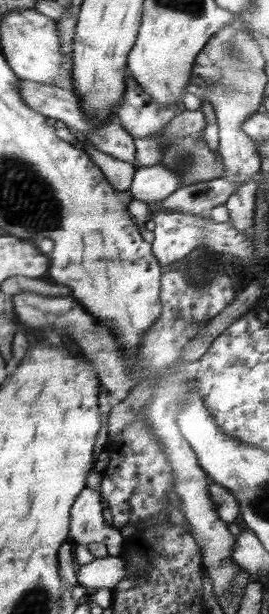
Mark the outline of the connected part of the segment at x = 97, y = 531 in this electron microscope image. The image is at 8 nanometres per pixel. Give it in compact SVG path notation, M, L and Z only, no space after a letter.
M89 487L78 495L71 511L70 535L73 542L79 545L103 543L107 547L108 555L117 557L122 554L124 538L119 529L105 524L101 498L100 490Z

